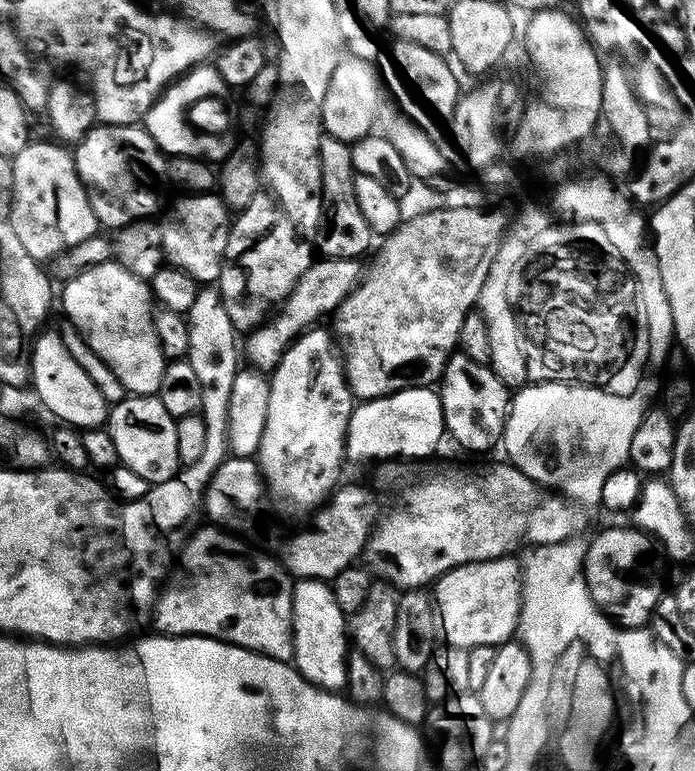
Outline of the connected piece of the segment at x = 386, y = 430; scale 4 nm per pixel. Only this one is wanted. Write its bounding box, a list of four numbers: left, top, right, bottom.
[345,385,444,461]

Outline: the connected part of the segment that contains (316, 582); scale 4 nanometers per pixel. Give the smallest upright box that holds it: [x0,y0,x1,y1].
[286,579,350,694]

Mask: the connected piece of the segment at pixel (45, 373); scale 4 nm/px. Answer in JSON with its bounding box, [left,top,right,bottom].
[30,330,106,422]

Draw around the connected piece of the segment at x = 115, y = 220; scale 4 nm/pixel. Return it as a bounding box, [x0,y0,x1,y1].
[75,126,170,230]

